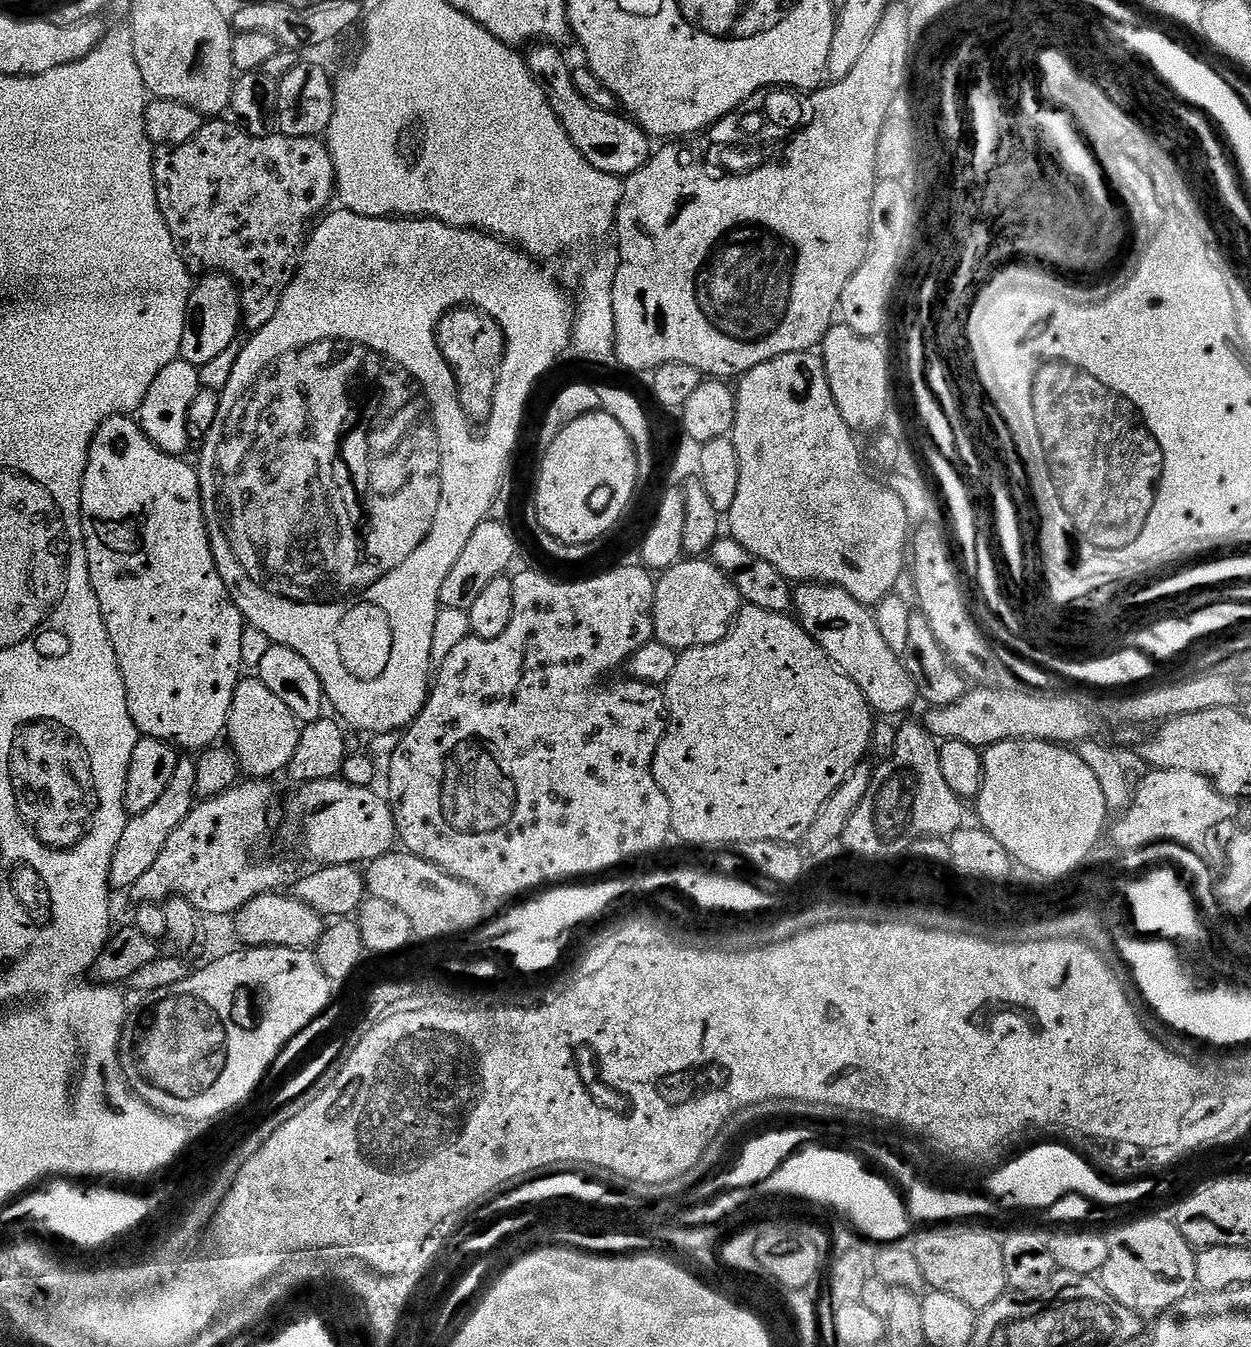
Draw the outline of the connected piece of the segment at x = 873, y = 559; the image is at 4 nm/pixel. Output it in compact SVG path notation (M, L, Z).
M815 351L782 354L770 362L762 362L762 366L754 366L754 370L739 377L736 394L736 417L730 433L734 442L734 450L738 450L740 477L738 478L738 494L734 498L734 506L726 514L726 524L732 527L731 539L737 540L750 554L758 560L770 562L774 570L781 572L789 582L811 582L814 584L831 584L846 590L858 602L875 606L881 600L893 595L900 575L906 572L906 557L910 552L910 521L902 500L887 483L879 484L868 477L864 469L864 460L860 457L860 448L856 445L857 437L838 410L838 402L834 402L834 394L830 390L828 375L824 369L824 361Z

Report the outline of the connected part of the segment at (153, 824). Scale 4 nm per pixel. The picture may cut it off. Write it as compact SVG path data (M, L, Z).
M181 758L178 762L178 770L170 777L170 783L166 790L150 806L150 810L142 810L142 814L129 819L126 830L122 830L122 839L118 842L118 850L114 850L114 862L112 863L111 887L135 889L138 878L154 866L158 854L162 854L162 846L166 846L170 834L178 830L178 826L189 816L194 805L197 803L196 795L196 760Z

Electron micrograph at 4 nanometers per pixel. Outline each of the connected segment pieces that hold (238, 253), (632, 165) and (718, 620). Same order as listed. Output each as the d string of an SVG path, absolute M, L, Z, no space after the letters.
M216 118L211 122L201 123L198 134L194 134L194 138L190 138L190 142L186 142L177 148L161 147L155 153L152 169L154 170L154 182L156 183L156 197L158 198L158 206L162 210L162 218L166 218L166 226L170 230L177 248L180 249L180 255L188 263L189 269L196 274L203 273L205 270L222 272L235 280L236 287L240 290L240 311L242 313L243 327L248 328L249 333L253 333L262 326L266 326L266 322L270 322L270 318L274 318L274 314L278 314L282 294L290 286L292 279L295 278L296 271L300 265L300 258L304 255L306 233L309 231L313 221L329 207L327 204L334 200L336 171L332 165L332 156L328 153L328 145L323 139L314 136L310 138L294 138L293 136L279 134L252 136L235 123L223 124L222 121L223 119Z
M548 42L541 43L531 49L532 53L527 53L526 63L530 74L539 80L554 114L558 114L558 122L562 122L566 134L570 134L570 142L578 146L578 154L582 154L582 158L586 158L586 162L590 162L594 170L602 170L621 178L638 171L654 151L653 145L648 145L648 133L627 115L590 106L590 102L586 102L582 94L578 94L572 81L570 64L564 61L563 54L556 48L559 47Z
M708 558L681 559L673 568L663 569L661 576L664 577L656 580L652 611L654 636L659 643L683 650L710 646L728 636L742 607L740 591L732 577Z

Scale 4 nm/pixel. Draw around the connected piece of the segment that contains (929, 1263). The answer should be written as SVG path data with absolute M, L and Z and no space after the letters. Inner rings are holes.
M932 1226L927 1230L915 1233L916 1244L911 1245L911 1250L918 1258L918 1266L924 1275L924 1283L933 1292L950 1294L966 1306L983 1310L989 1308L994 1302L1004 1299L1009 1291L1006 1278L1006 1266L1002 1266L1002 1240L998 1235L987 1232L984 1228L968 1228L972 1226Z

